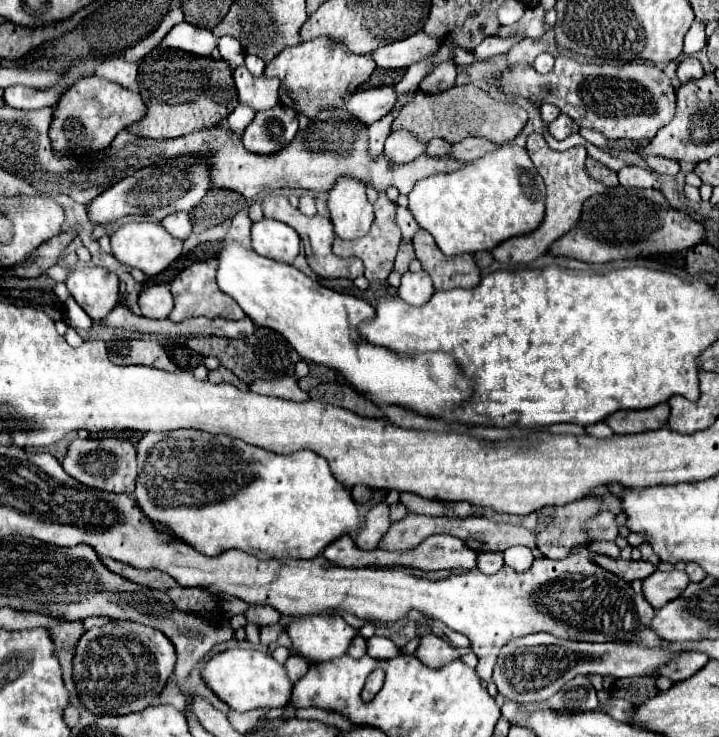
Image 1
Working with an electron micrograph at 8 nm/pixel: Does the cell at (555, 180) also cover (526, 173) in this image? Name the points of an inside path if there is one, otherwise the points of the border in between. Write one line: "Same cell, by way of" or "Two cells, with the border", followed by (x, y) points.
Two cells, with the border (531, 231), (534, 231), (544, 219), (545, 184), (542, 176), (536, 170), (536, 166), (530, 160), (530, 155), (525, 147)

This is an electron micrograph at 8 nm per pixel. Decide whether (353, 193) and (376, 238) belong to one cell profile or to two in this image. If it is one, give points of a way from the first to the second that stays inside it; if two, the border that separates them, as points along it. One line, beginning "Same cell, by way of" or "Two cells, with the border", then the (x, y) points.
Two cells, with the border (335, 237), (340, 237), (344, 240), (356, 240), (356, 238), (361, 238), (362, 236), (368, 234), (375, 220), (373, 203)

